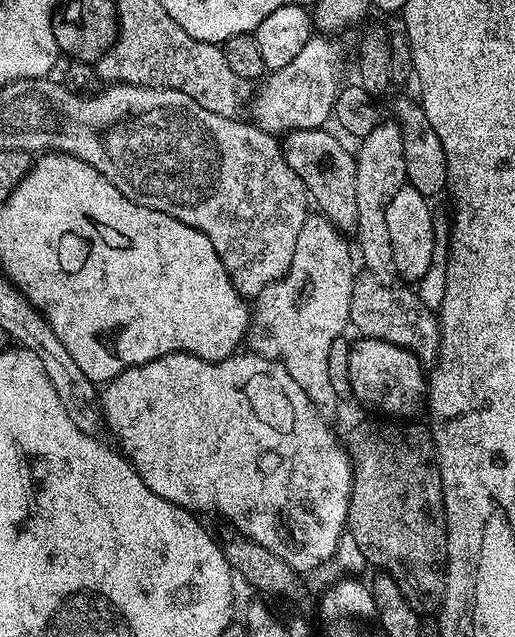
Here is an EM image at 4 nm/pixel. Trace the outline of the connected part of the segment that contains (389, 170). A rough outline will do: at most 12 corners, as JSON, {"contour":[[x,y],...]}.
{"contour":[[381,121],[355,151],[363,269],[398,275],[386,204],[405,185],[404,137]]}

